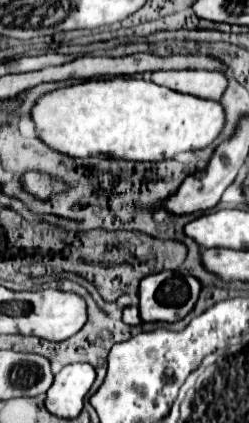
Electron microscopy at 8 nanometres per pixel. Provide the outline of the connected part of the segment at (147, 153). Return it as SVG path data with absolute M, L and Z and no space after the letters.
M113 77L113 79L89 79L63 87L43 95L33 107L33 121L39 129L39 137L51 149L73 157L115 157L127 161L165 161L177 153L197 151L211 145L225 127L225 109L221 101L201 99L179 91L165 89L147 79Z

